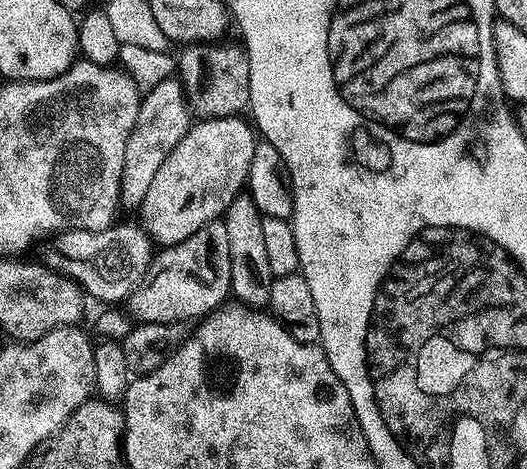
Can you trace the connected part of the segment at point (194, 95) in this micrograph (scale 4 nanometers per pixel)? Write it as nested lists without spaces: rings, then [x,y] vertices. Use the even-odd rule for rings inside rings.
[[[196,42],[186,45],[177,56],[177,74],[182,80],[187,101],[199,118],[240,115],[250,105],[249,58],[242,43]]]

